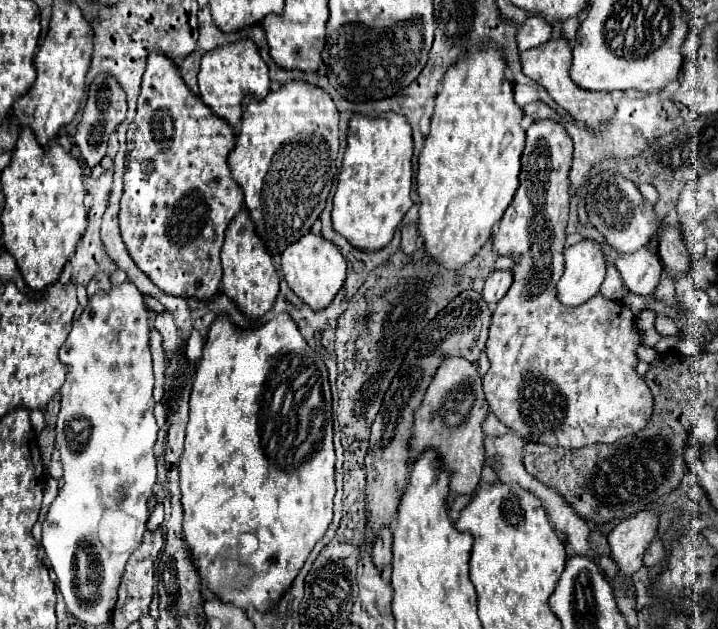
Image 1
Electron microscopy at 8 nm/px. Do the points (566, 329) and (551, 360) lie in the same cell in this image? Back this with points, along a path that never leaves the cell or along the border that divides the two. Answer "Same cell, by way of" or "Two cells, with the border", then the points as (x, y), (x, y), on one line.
Same cell, by way of (548, 336)

